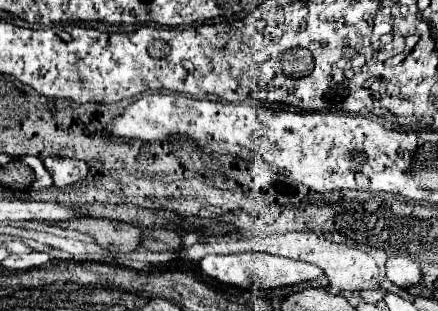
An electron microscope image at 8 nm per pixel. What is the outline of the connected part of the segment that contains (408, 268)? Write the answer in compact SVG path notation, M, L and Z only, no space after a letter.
M398 256L386 262L386 278L400 288L408 288L408 286L418 284L422 280L422 274L416 262L412 262L410 258Z

